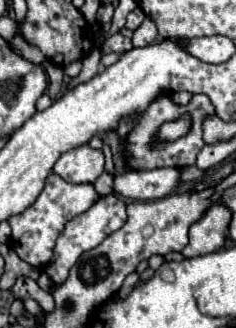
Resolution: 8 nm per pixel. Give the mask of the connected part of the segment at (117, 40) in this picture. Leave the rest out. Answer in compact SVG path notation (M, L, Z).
M112 34L112 36L106 38L106 42L100 46L100 50L102 50L104 54L110 54L110 52L122 54L122 52L126 52L126 50L130 50L130 48L132 48L130 38L126 38L126 36L122 36L122 34Z

